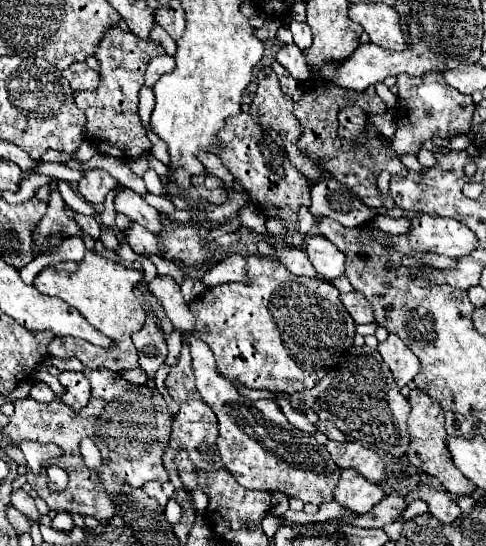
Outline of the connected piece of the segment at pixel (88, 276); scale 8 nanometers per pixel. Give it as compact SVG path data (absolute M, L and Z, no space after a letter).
M86 251L86 257L80 261L80 269L72 275L60 275L52 267L46 267L34 279L34 287L44 295L58 297L58 299L66 301L68 305L76 307L90 325L94 325L98 331L102 331L104 335L108 335L114 341L112 349L104 349L85 340L62 337L62 339L54 339L48 345L48 355L62 357L62 359L78 357L84 367L91 369L106 367L116 373L122 373L126 369L136 369L138 353L130 339L130 333L142 329L144 319L146 319L146 311L142 309L142 303L140 303L138 295L134 293L134 285L140 279L142 279L142 271L118 265L118 263L102 257L96 251Z

